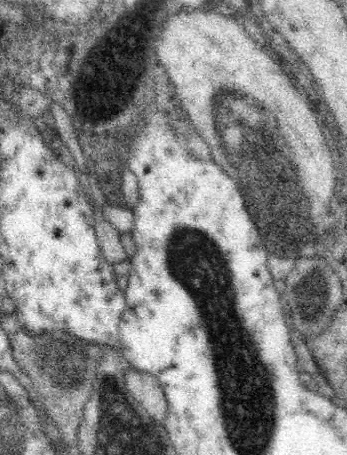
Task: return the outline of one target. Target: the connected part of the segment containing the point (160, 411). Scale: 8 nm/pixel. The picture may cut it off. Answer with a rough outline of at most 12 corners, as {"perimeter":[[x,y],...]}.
{"perimeter":[[123,372],[127,392],[163,425],[165,395],[149,373]]}

